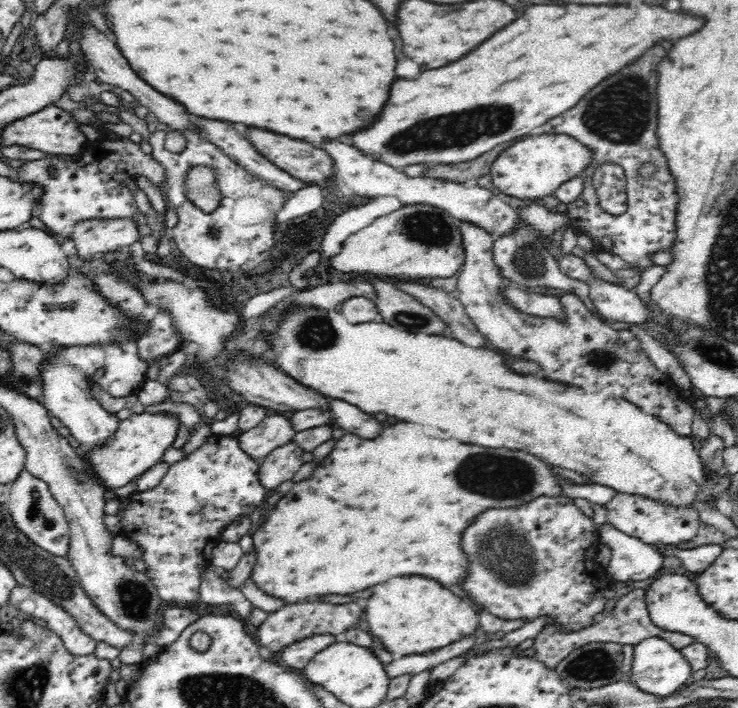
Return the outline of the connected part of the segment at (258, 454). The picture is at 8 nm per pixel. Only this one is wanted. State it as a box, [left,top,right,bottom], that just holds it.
[238,412,296,459]

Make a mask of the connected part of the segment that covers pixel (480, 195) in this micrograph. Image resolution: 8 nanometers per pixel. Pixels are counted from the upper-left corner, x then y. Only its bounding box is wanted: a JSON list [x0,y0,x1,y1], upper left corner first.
[326,142,517,238]

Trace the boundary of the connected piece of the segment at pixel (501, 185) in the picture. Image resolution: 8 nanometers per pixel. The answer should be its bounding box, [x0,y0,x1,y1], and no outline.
[490,133,594,200]

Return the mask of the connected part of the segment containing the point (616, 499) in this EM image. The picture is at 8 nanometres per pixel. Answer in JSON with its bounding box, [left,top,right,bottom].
[604,493,700,545]

